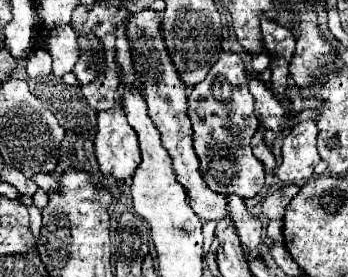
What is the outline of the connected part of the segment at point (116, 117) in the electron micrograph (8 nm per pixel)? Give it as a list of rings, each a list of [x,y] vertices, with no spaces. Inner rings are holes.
[[[114,106],[100,112],[96,128],[94,148],[100,172],[120,182],[130,180],[140,164],[140,148],[136,142],[136,132],[124,118],[124,110]]]

